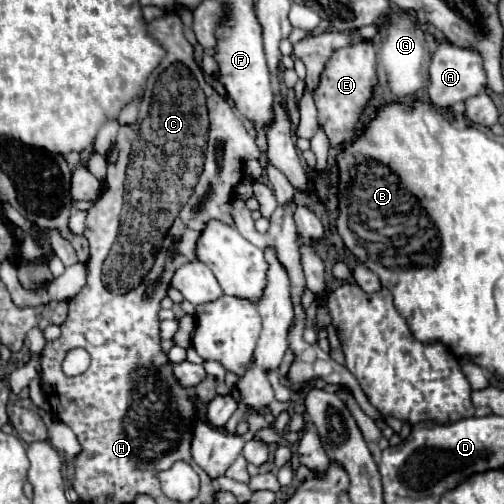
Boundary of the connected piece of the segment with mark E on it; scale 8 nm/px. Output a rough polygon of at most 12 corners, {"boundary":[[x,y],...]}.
{"boundary":[[372,42],[336,50],[314,94],[332,146],[372,96]]}

